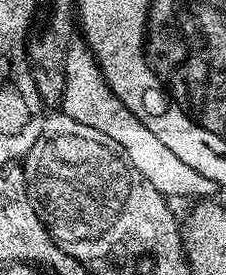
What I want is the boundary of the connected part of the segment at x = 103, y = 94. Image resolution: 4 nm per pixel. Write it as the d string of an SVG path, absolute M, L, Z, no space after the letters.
M72 41L67 53L65 64L65 92L63 93L62 113L73 116L73 120L81 120L81 124L89 124L89 128L98 128L105 132L105 136L113 136L117 144L121 144L123 151L133 160L133 168L153 184L164 197L191 196L201 198L206 194L206 179L200 173L195 172L187 164L182 163L153 132L116 96L103 78L103 72L99 69L94 54L82 41Z

